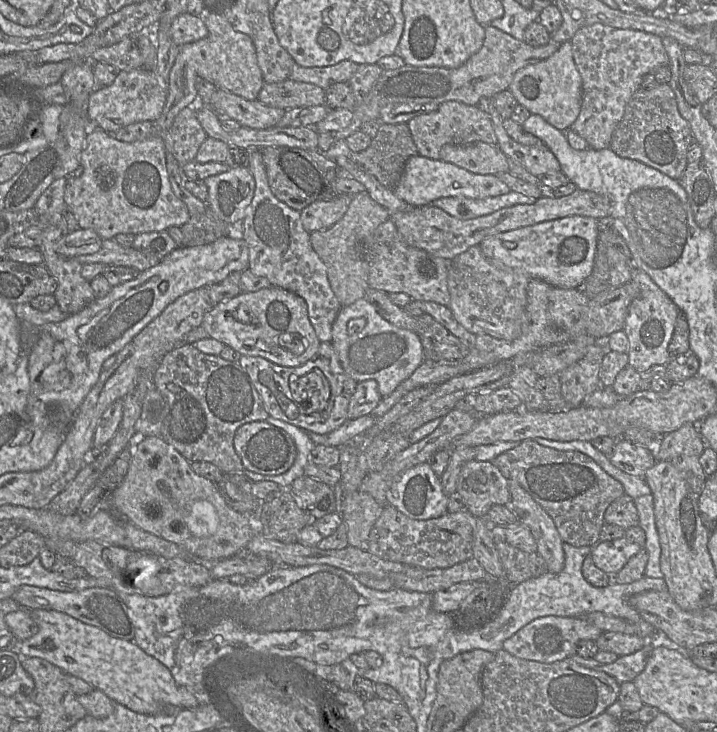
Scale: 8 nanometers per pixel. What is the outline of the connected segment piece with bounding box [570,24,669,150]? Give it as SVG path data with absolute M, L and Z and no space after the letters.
M593 24L579 29L571 40L575 65L582 78L580 113L570 130L595 150L610 147L612 134L621 121L626 104L640 88L643 76L669 65L669 57L657 35L632 29Z

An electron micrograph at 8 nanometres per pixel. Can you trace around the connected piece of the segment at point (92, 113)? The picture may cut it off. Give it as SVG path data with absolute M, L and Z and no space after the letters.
M150 68L120 71L114 82L97 87L88 97L88 118L92 127L110 134L127 125L143 121L156 121L162 114L167 100L167 88Z

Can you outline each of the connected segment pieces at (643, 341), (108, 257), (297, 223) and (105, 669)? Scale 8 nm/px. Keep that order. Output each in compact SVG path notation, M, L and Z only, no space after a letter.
M632 268L631 281L639 285L640 292L629 305L624 325L624 332L629 340L628 365L643 373L652 365L666 365L670 360L668 346L674 333L679 308L641 268Z
M111 238L103 240L101 248L93 254L73 257L82 265L101 263L106 266L126 266L139 272L158 265L161 260L153 254L144 254L133 247L123 247Z
M260 149L251 150L247 167L256 183L243 225L243 239L249 249L248 269L255 276L267 278L271 285L303 298L318 339L331 342L332 325L342 306L331 289L326 266L311 245L310 233L302 225L300 212L272 193Z
M32 609L30 615L38 626L38 633L17 643L18 655L47 660L136 713L157 714L168 707L188 709L200 705L191 691L176 683L164 664L144 652L134 641L113 637L63 612Z

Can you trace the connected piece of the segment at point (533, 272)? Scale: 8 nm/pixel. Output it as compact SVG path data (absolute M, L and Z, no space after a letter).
M569 216L486 237L479 244L484 255L504 265L565 289L579 287L591 274L598 244L598 220Z

